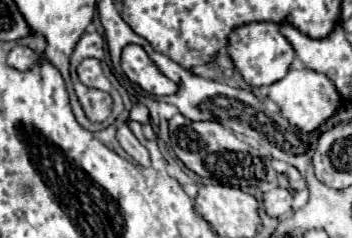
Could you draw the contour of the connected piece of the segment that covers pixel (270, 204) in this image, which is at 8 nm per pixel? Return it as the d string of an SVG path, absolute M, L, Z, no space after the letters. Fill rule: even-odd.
M273 188L263 194L263 208L273 218L291 214L291 202L293 202L293 196L285 188Z

